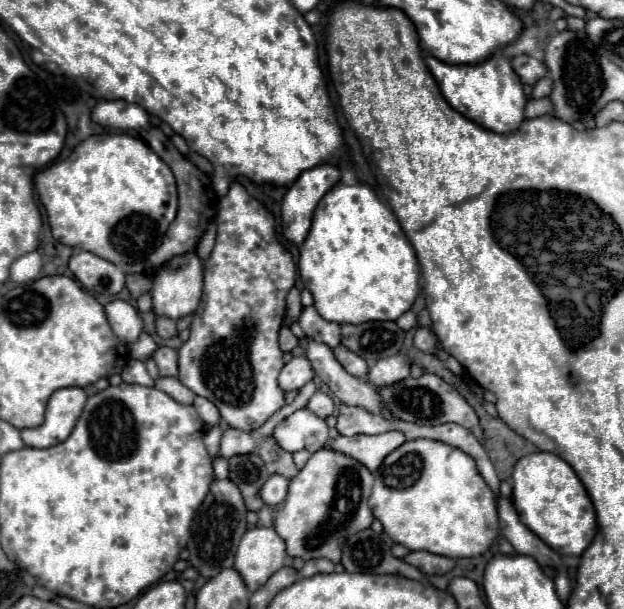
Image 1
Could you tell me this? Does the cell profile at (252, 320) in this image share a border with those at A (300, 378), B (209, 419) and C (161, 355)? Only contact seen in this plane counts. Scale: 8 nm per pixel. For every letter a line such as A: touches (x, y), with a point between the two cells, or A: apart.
A: touches (277, 380)
B: touches (213, 405)
C: touches (177, 364)

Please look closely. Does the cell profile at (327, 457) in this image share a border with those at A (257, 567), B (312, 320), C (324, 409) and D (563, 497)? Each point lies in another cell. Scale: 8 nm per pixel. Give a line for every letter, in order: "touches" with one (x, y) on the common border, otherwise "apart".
A: touches (281, 539)
B: apart
C: apart
D: apart

